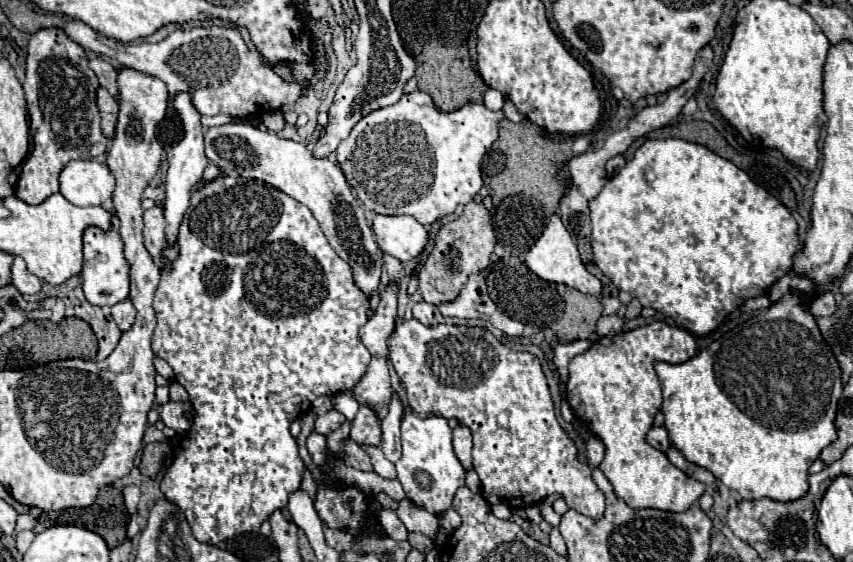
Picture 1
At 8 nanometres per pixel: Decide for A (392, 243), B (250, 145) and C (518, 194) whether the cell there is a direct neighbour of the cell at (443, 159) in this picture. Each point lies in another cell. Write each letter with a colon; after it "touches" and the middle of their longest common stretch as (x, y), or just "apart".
A: touches (404, 214)
B: touches (349, 185)
C: touches (488, 150)

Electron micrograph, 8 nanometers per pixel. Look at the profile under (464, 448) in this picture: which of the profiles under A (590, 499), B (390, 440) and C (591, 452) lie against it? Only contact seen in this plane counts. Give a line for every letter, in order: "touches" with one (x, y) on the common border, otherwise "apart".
A: touches (471, 440)
B: apart
C: apart

